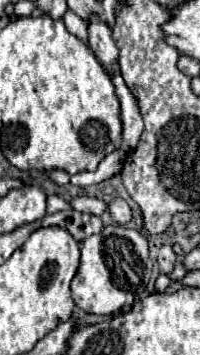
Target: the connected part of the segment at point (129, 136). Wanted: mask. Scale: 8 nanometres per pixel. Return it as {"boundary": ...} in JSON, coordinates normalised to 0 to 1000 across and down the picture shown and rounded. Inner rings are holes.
{"boundary":[[[570,200],[560,228],[580,239],[580,268],[600,279],[600,335],[610,335],[610,420],[630,431],[670,425],[700,392],[700,375],[720,363],[720,341],[680,290],[680,273],[640,251],[620,217],[600,200]]]}

